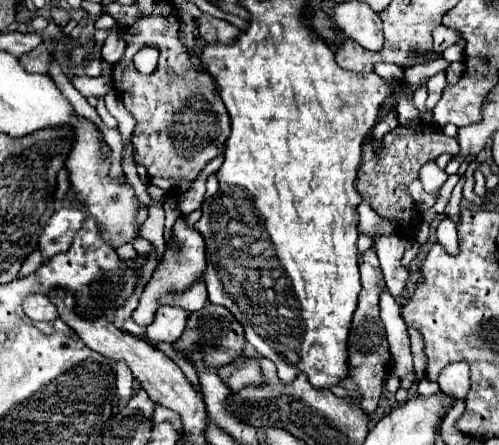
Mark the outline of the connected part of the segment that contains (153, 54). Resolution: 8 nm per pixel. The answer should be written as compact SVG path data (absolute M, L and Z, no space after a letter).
M149 44L141 48L141 52L135 56L135 68L143 74L151 74L157 66L157 58L159 58L159 50Z

